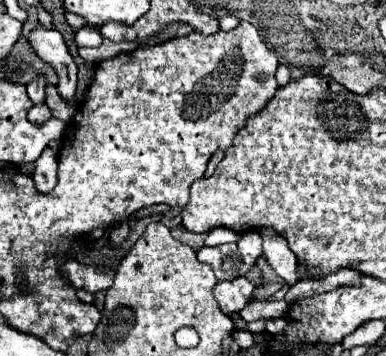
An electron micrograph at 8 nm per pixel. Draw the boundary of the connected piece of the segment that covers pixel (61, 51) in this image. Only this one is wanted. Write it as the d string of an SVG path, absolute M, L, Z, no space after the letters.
M35 28L29 34L29 42L35 48L35 52L57 70L59 94L67 100L75 98L77 64L75 64L73 56L69 54L69 48L67 48L65 40L57 40L57 30Z

